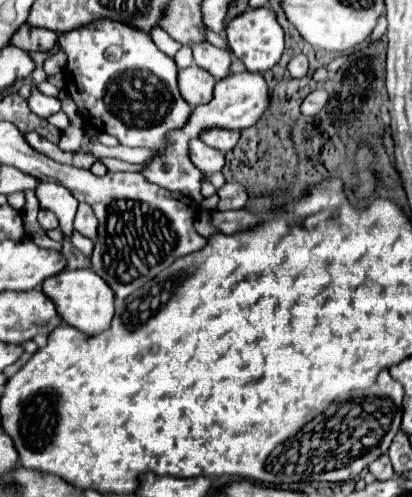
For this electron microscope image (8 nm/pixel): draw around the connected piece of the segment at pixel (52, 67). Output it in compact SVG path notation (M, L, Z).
M58 51L58 53L54 53L54 55L50 55L50 57L46 59L44 71L46 71L48 75L56 75L56 73L60 73L60 71L64 69L64 65L66 65L66 57L64 57L62 51Z

